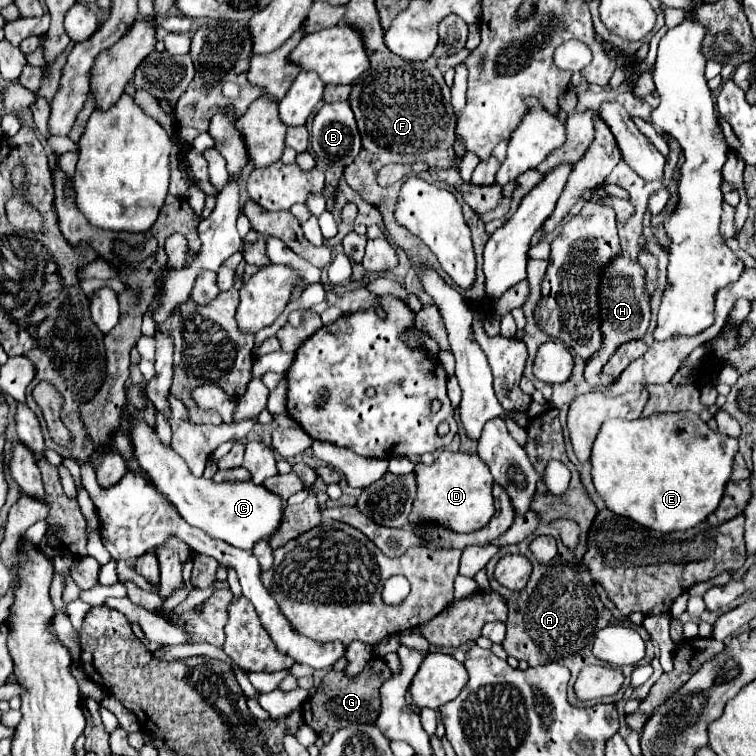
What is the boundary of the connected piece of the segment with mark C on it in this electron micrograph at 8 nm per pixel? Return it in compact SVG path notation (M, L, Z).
M132 423L130 439L134 443L134 453L140 467L152 479L156 489L168 497L170 503L174 503L174 507L180 511L180 517L188 525L208 531L210 537L222 539L244 551L254 549L258 541L272 537L274 531L278 531L286 501L274 491L268 491L264 485L256 485L252 481L214 483L206 477L194 477L180 455L176 455L174 449L164 447L158 435L146 423Z

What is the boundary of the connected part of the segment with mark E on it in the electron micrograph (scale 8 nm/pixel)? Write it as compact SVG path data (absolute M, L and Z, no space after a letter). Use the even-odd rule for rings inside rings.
M660 413L660 415L650 415L650 417L640 417L640 419L634 419L634 421L626 421L626 419L608 419L604 421L604 425L600 427L600 433L596 437L596 443L592 447L592 457L590 457L590 463L592 463L592 481L594 481L594 487L596 491L602 495L602 499L606 501L606 507L610 511L614 511L616 515L624 515L624 517L630 517L632 521L648 527L648 529L654 529L654 531L662 531L662 533L670 533L670 531L684 531L684 529L692 529L696 527L698 523L706 521L708 515L712 515L716 511L716 507L720 505L722 501L722 495L724 495L724 487L728 485L730 481L730 475L732 475L732 465L734 465L734 457L738 453L738 439L730 437L730 435L724 435L724 433L718 433L718 431L712 431L696 413Z

